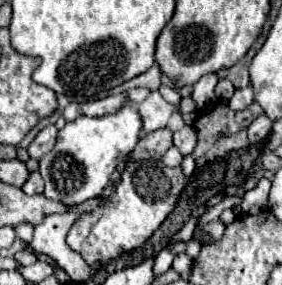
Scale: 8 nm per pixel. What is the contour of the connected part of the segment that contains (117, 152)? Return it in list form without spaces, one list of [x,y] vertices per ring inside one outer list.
[[[124,107],[116,115],[104,117],[78,117],[64,125],[58,131],[58,141],[50,153],[40,159],[40,175],[44,179],[44,195],[52,201],[62,201],[66,207],[80,205],[92,197],[98,197],[106,187],[112,171],[116,169],[118,161],[130,153],[142,129],[142,121],[136,109]]]

